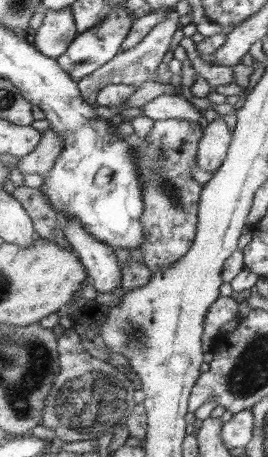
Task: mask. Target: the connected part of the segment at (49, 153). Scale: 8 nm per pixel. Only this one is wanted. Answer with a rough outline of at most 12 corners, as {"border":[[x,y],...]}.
{"border":[[52,129],[42,133],[39,146],[16,166],[23,176],[45,177],[64,147]]}

